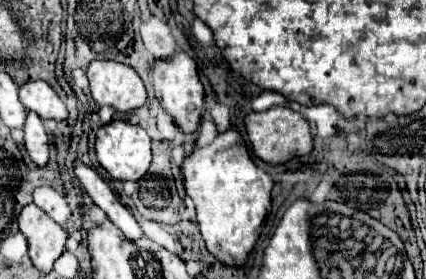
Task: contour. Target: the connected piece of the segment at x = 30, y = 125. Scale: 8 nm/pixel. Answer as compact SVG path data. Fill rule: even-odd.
M28 111L28 119L26 119L26 125L24 125L24 147L30 155L30 159L38 167L44 167L48 163L48 159L50 159L50 139L48 139L48 133L46 133L42 119L34 111Z

